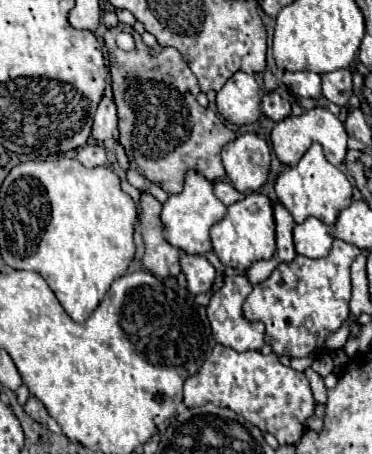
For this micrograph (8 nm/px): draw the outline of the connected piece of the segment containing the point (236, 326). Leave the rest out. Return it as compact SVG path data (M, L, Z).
M244 275L226 277L224 287L212 295L210 305L208 305L208 319L210 319L214 339L226 347L232 347L234 351L250 351L250 349L258 351L264 345L264 325L262 323L248 323L242 317L242 303L244 303L250 289L252 289L252 285Z

